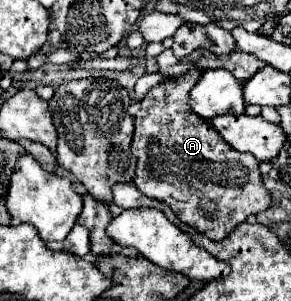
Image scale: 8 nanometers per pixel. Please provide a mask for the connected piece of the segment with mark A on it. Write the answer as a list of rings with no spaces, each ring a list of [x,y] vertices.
[[[190,69],[188,73],[184,73],[184,77],[168,77],[160,85],[152,87],[142,99],[140,111],[134,117],[136,131],[132,153],[138,157],[134,185],[140,193],[166,203],[180,217],[180,221],[192,225],[208,239],[222,241],[250,215],[266,211],[272,197],[262,183],[262,175],[258,169],[260,163],[256,161],[256,157],[228,147],[228,143],[224,143],[220,133],[216,133],[216,129],[212,129],[208,121],[192,113],[188,105],[188,93],[192,91],[192,85],[196,85],[196,79],[200,79],[200,73],[204,73],[204,69]]]

